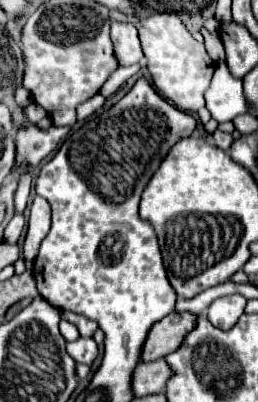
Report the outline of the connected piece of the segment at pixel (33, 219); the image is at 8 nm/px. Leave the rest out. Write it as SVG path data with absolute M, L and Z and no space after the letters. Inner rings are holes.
M38 197L34 199L32 207L30 207L30 219L28 219L28 233L22 245L22 255L26 261L32 261L38 253L38 245L40 241L46 237L50 229L50 205L46 199Z

